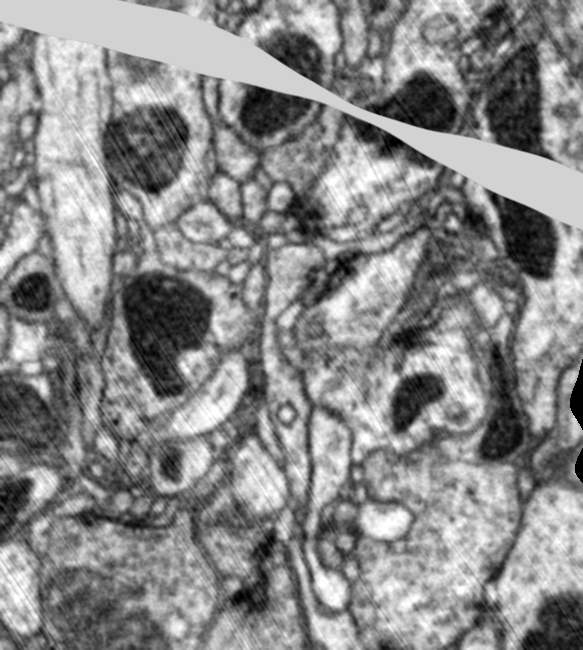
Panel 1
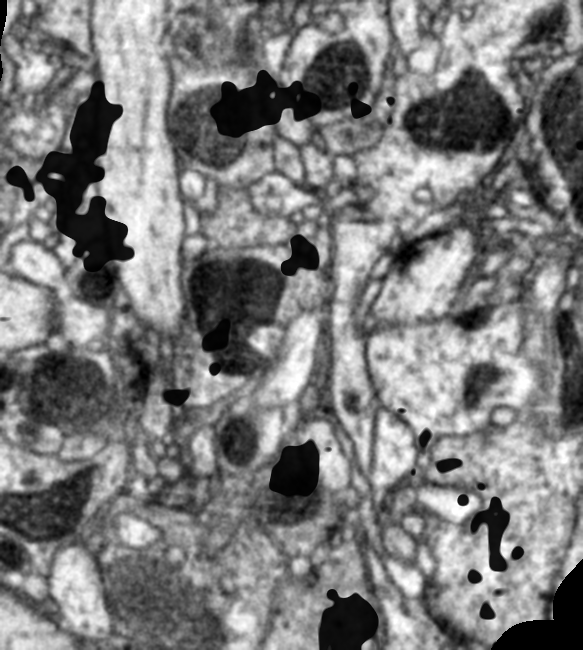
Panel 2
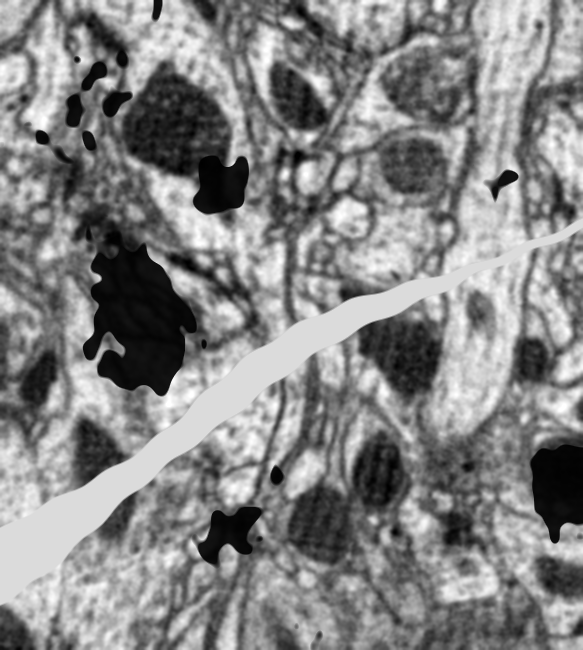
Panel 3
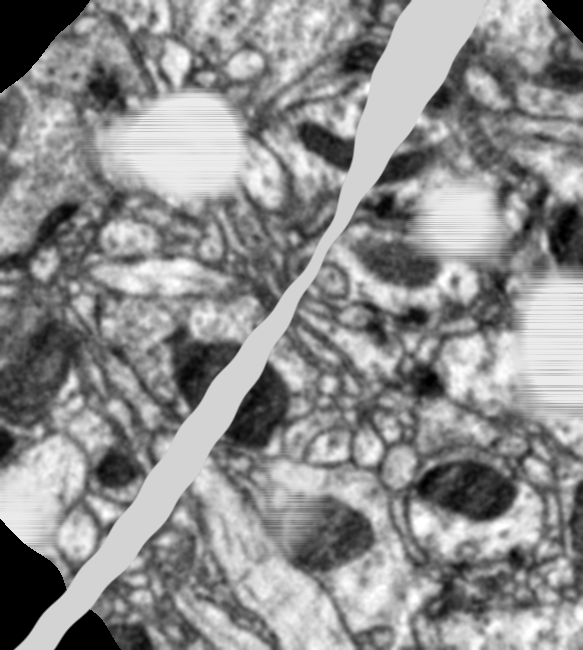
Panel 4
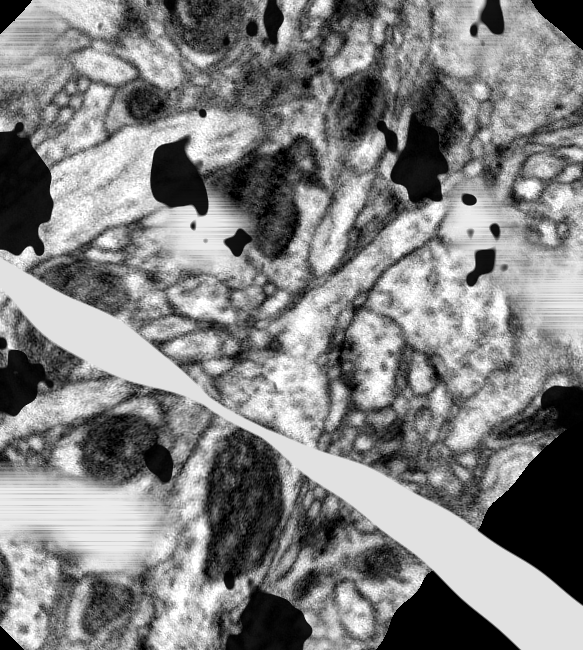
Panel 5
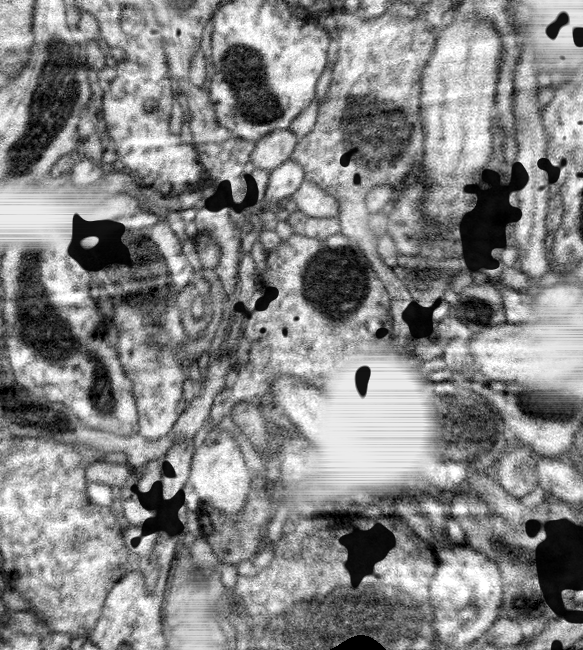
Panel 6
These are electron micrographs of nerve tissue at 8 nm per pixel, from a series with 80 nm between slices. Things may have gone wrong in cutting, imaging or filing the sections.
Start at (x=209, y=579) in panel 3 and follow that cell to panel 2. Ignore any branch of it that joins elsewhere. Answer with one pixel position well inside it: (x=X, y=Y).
(x=399, y=545)

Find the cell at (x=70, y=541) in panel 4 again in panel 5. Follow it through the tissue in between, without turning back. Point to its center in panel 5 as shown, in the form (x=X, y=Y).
(x=90, y=61)

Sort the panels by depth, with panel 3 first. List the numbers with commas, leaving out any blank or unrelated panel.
3, 5, 2, 1, 4, 6

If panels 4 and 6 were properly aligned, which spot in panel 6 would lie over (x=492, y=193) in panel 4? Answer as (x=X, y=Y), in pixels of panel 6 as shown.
(x=24, y=258)

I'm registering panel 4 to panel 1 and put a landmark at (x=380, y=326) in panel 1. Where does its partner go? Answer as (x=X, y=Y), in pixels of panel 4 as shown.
(x=384, y=238)

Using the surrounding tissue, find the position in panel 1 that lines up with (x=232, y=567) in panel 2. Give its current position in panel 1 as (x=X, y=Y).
(x=166, y=575)

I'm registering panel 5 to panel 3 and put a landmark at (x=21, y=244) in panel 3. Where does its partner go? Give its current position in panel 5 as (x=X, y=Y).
(x=452, y=490)

